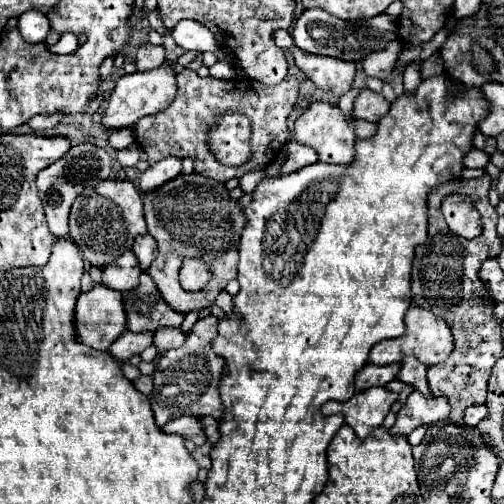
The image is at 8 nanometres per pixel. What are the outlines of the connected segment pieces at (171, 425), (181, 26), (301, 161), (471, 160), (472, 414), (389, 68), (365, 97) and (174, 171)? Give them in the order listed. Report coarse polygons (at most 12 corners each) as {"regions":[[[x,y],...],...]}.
{"regions":[[[193,416],[169,420],[161,430],[205,442],[201,422]],[[181,20],[171,36],[181,48],[215,52],[235,66],[213,34],[195,20]],[[289,140],[281,174],[315,164],[317,152]],[[471,148],[463,158],[467,168],[483,168],[489,156]],[[487,406],[465,410],[463,420],[475,428],[485,416]],[[399,42],[363,58],[367,76],[387,80],[401,52]],[[365,88],[355,100],[353,118],[377,124],[391,104]],[[169,156],[139,176],[139,190],[157,190],[177,178],[181,160]]]}

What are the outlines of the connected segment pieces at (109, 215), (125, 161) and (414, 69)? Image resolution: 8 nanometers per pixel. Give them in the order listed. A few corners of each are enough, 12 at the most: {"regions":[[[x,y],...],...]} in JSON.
{"regions":[[[105,180],[73,202],[69,236],[105,266],[145,234],[143,198]],[[135,148],[117,152],[121,166],[135,166],[139,162],[139,152]],[[421,62],[403,70],[405,94],[413,94],[421,82]]]}

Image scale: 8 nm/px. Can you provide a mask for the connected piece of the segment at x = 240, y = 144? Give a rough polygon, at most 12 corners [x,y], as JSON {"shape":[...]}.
{"shape":[[221,114],[209,150],[224,165],[250,158],[251,122]]}

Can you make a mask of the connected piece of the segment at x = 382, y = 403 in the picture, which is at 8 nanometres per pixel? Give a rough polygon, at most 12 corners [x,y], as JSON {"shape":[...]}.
{"shape":[[369,388],[321,414],[343,414],[359,438],[381,426],[397,392]]}

